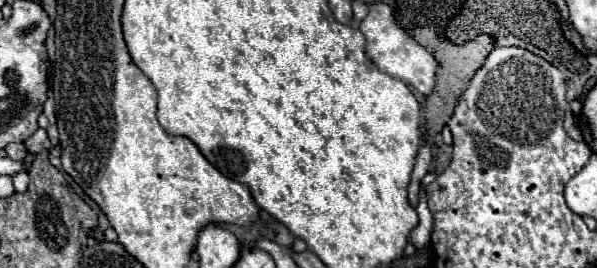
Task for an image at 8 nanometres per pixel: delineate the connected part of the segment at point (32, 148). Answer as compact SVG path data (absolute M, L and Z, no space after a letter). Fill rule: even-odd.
M39 128L35 134L31 134L31 136L27 138L25 146L27 146L27 150L29 150L31 154L39 154L39 152L43 152L43 150L49 150L47 132L45 132L43 128Z

